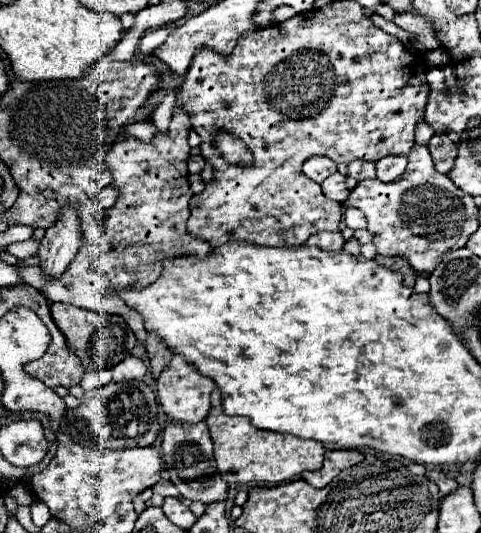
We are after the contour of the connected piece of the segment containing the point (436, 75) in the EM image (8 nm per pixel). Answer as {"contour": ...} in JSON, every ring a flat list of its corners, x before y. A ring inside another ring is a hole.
{"contour":[[429,68,427,70,427,82,435,90,443,90,445,88,445,84,443,84,443,72,439,68]]}

